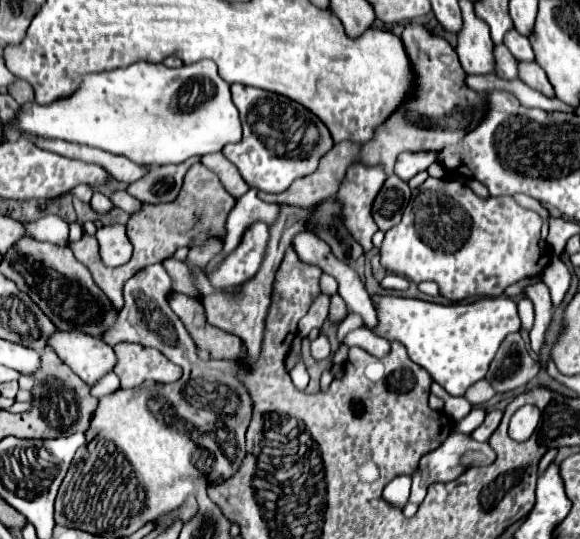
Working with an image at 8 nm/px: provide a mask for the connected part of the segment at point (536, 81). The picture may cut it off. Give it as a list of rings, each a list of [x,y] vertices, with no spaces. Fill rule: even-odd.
[[[520,63],[520,81],[530,85],[532,89],[544,93],[546,97],[556,97],[544,69],[538,63]]]

